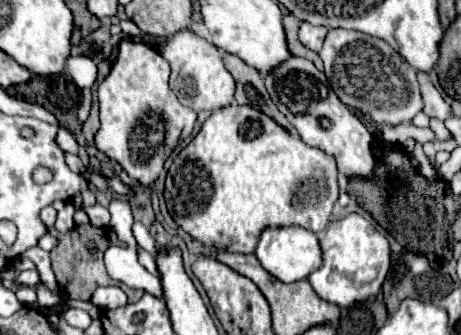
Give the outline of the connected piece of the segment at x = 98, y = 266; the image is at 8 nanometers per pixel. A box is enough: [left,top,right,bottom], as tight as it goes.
[50,225,124,301]

